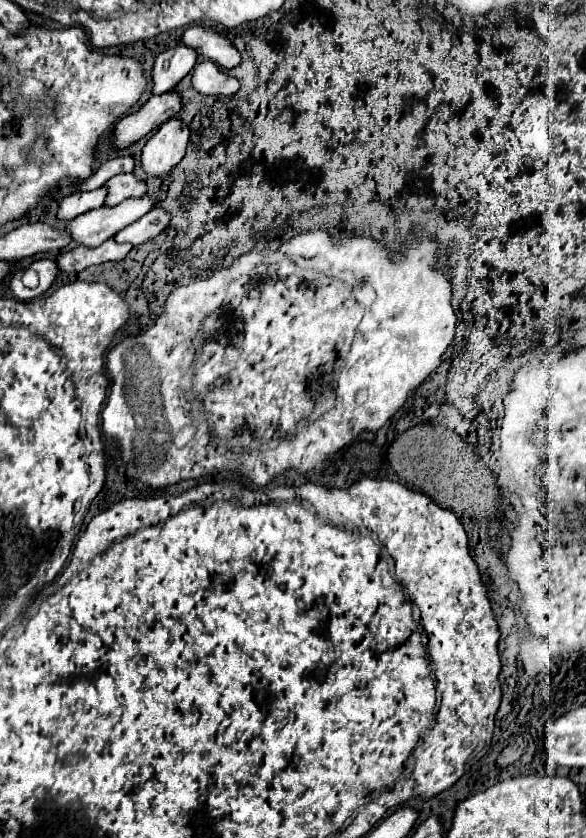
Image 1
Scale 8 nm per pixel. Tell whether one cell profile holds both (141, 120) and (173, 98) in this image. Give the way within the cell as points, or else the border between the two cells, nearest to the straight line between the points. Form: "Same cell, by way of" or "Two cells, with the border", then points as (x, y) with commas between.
Same cell, by way of (158, 111)

